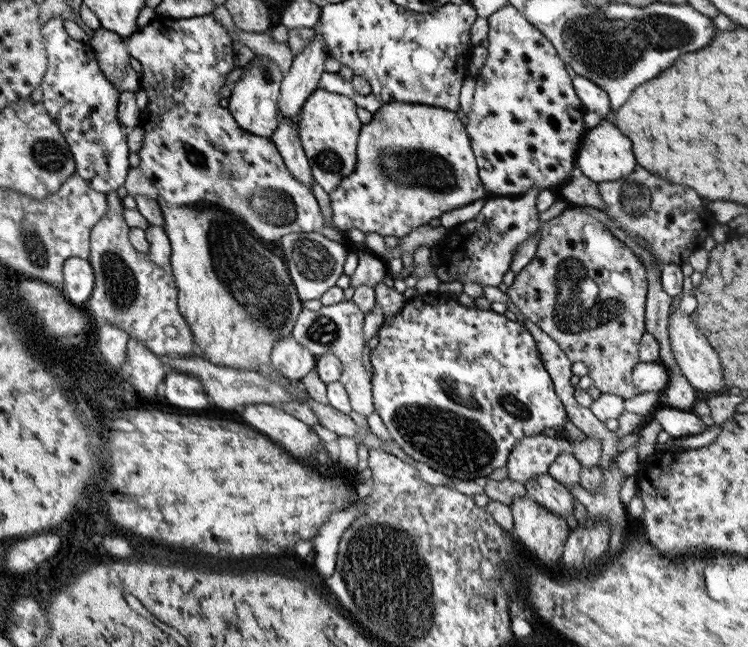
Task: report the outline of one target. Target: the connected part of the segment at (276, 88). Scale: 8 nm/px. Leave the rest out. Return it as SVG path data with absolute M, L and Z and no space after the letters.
M254 55L250 60L246 66L246 72L236 82L236 88L232 90L228 98L228 110L240 128L257 137L271 138L273 132L279 127L279 120L282 116L278 99L284 73L272 59L266 57L266 65L262 65L265 64L262 60L263 58L258 55Z

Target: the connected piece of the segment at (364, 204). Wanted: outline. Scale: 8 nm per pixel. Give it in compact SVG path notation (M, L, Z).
M382 103L373 113L372 120L361 124L357 140L358 163L355 169L340 179L337 189L328 193L332 222L347 232L358 228L362 232L378 232L384 236L402 239L415 228L428 224L444 212L472 204L475 200L490 197L478 176L478 162L471 147L465 123L457 111L436 108L420 103Z

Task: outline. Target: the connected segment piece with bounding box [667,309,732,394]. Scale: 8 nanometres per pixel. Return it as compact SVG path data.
M671 309L667 316L667 331L671 353L680 367L682 374L694 388L708 394L728 393L732 391L728 386L725 386L723 368L715 348L710 346L708 339L695 325L695 321L692 320L691 315L685 314L680 309Z

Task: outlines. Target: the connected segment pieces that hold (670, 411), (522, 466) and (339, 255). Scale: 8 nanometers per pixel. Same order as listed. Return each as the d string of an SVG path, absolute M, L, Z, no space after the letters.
M662 404L651 412L649 418L658 421L672 438L700 435L708 427L693 411L681 411Z
M542 434L520 439L510 451L505 466L508 477L525 484L539 474L546 474L550 464L562 452L572 452L573 446L568 438L551 438Z
M291 232L280 239L280 246L284 252L283 261L296 287L299 299L306 300L320 298L328 288L336 285L336 281L343 274L343 266L349 250L343 243L332 241L316 232Z

